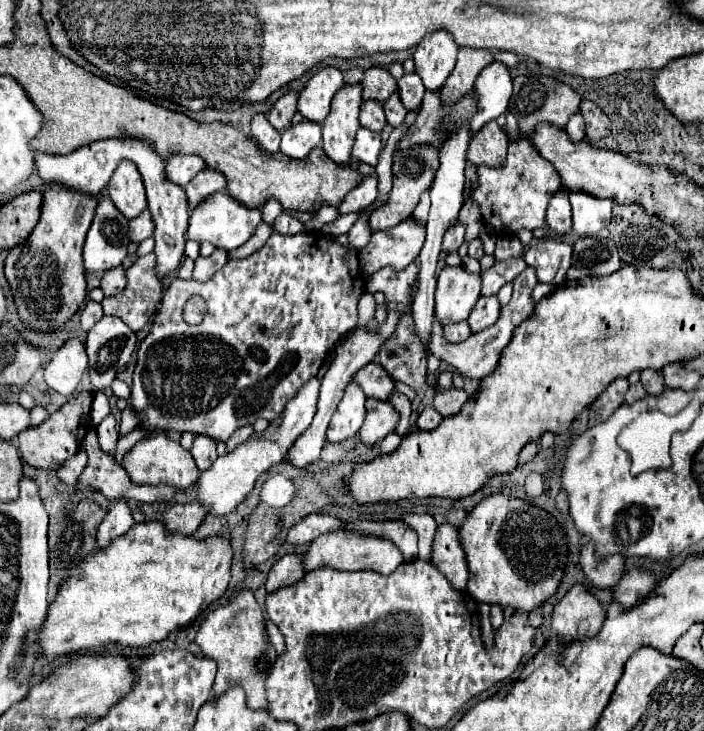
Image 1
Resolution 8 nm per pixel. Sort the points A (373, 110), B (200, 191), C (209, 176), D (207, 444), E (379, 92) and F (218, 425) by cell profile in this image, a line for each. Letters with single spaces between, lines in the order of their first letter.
A
B C
D
E
F

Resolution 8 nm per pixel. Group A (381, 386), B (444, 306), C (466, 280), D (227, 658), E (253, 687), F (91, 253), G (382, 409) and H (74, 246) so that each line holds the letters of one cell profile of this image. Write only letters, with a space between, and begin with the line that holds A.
A
B C
D E
F
G
H

